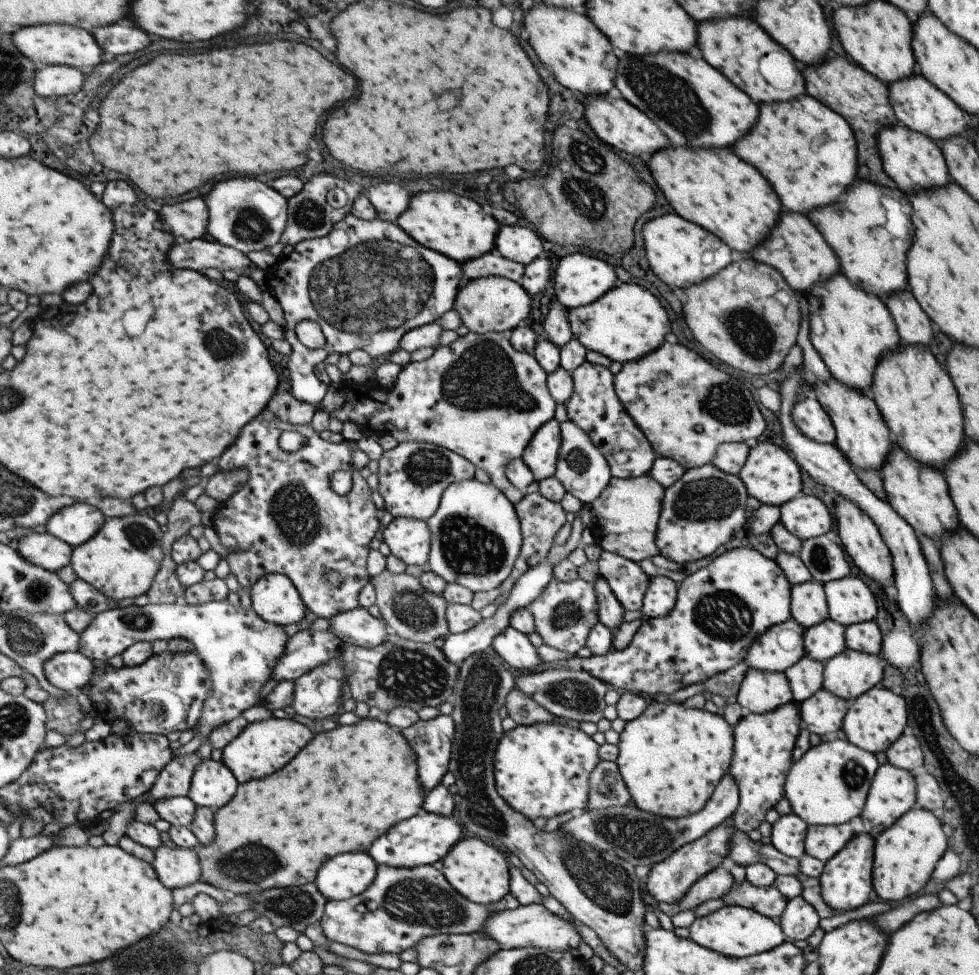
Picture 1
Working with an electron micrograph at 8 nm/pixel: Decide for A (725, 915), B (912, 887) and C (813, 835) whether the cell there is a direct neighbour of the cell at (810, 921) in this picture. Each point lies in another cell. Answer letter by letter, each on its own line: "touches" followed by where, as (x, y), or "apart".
A: touches (781, 929)
B: apart
C: apart

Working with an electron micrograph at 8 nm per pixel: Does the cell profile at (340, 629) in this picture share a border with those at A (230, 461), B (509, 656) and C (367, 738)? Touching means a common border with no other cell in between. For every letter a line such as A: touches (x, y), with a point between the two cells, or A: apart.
A: touches (342, 611)
B: apart
C: apart

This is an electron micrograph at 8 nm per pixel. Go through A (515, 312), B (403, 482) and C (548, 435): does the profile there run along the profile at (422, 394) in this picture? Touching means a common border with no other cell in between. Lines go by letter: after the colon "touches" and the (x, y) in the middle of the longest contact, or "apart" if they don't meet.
A: touches (487, 331)
B: touches (440, 447)
C: touches (532, 435)

